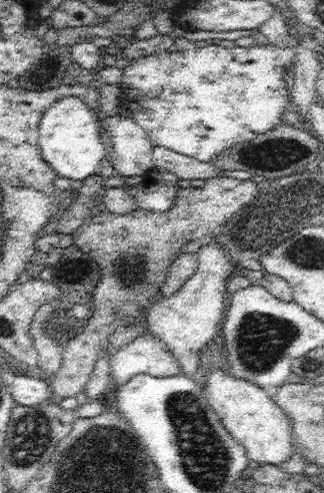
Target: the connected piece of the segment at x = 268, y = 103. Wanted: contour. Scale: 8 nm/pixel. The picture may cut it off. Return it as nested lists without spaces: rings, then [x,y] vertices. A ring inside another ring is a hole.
[[[203,43],[177,52],[161,51],[132,60],[123,69],[119,82],[123,94],[121,106],[123,113],[143,128],[153,146],[164,146],[209,163],[227,148],[253,140],[282,124],[281,115],[293,109],[285,72],[295,65],[294,48],[282,49],[271,43],[249,48]]]

